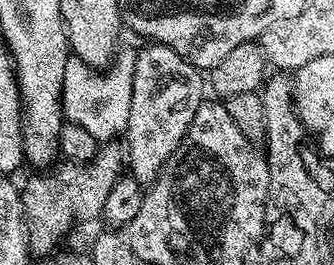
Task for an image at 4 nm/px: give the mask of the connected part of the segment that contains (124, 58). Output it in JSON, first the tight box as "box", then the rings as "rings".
{"box":[63,49,136,144],"rings":[[[120,49],[110,66],[96,72],[85,65],[80,58],[68,57],[65,64],[65,84],[63,85],[63,116],[66,121],[81,124],[89,136],[106,144],[118,139],[127,129],[129,108],[133,96],[133,68],[136,51]]]}

